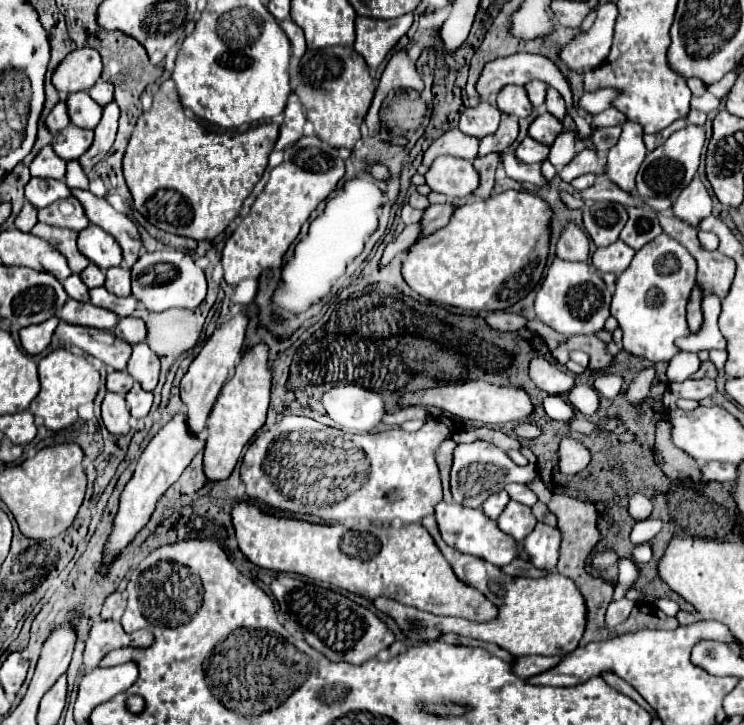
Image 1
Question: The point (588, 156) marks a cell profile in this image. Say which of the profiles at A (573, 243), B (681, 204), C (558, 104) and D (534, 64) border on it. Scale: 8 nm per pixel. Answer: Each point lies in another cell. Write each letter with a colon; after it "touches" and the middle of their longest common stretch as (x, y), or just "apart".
A: apart
B: apart
C: apart
D: touches (589, 148)

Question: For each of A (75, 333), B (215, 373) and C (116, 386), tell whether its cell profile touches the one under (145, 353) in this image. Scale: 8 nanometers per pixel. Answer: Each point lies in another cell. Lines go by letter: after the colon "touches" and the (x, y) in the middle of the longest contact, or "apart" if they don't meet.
A: touches (129, 357)
B: apart
C: touches (130, 375)

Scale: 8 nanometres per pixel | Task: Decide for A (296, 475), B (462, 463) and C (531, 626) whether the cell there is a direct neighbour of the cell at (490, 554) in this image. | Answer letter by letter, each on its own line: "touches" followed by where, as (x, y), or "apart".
A: touches (436, 505)
B: touches (466, 505)
C: touches (462, 551)

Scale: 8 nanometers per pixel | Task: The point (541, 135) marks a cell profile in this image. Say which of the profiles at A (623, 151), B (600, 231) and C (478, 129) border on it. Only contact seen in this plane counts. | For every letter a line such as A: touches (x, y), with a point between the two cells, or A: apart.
A: apart
B: apart
C: apart

